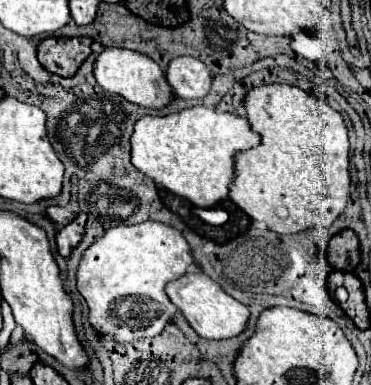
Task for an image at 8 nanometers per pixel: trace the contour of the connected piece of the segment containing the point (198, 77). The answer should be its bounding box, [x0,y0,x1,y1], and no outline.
[166,56,212,100]

